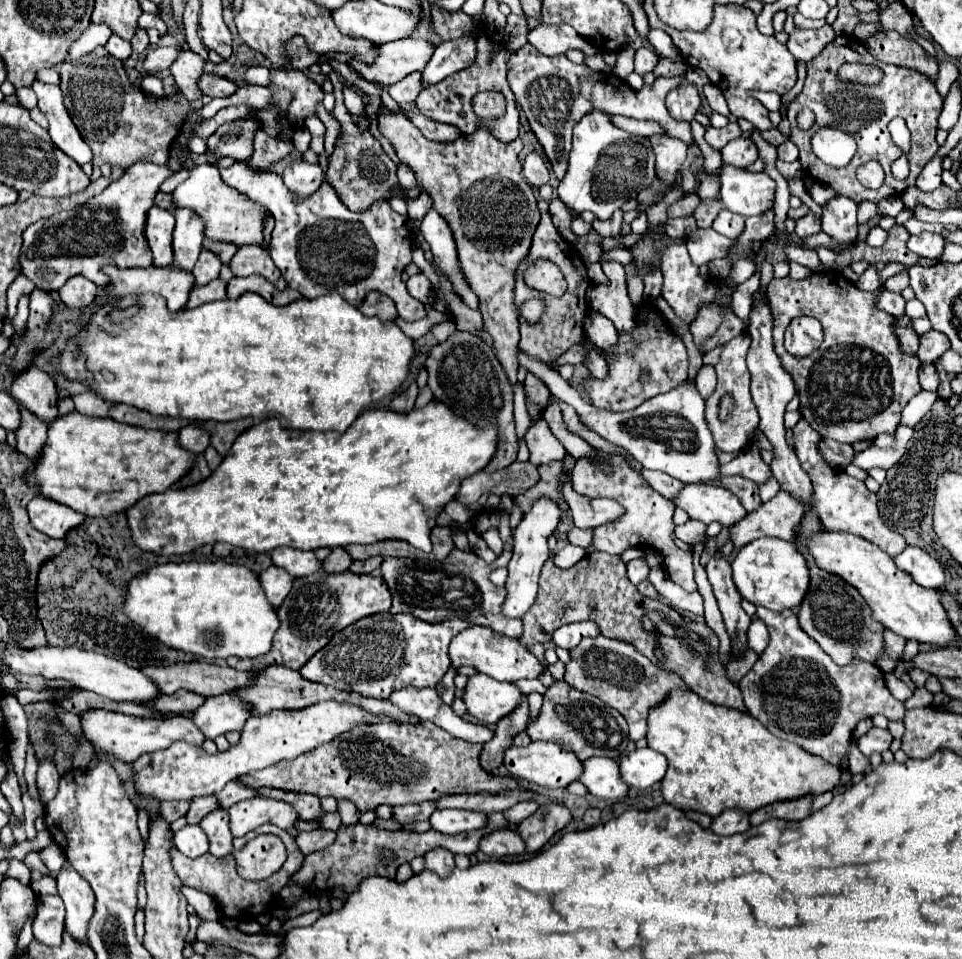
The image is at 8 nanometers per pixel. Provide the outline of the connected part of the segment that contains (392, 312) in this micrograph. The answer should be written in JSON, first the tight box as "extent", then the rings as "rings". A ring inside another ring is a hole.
{"extent":[360,294,398,322],"rings":[[[368,294],[366,296],[366,300],[362,302],[362,306],[360,306],[360,312],[364,314],[364,316],[376,316],[380,322],[394,322],[396,318],[398,318],[398,314],[396,314],[396,306],[394,306],[394,302],[388,298],[388,296],[384,296],[384,294]]]}

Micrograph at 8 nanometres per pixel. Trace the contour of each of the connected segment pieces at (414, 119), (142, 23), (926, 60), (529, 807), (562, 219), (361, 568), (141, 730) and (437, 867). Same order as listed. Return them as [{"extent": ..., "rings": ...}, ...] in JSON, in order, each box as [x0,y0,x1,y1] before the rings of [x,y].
[{"extent":[402,112,460,142],"rings":[[[402,112],[414,126],[418,126],[418,130],[428,138],[428,140],[434,140],[434,142],[452,142],[454,138],[460,136],[460,130],[452,124],[442,124],[442,122],[436,122],[436,120],[430,120],[426,118],[424,114],[420,112]]]},{"extent":[138,12,168,35],"rings":[[[144,12],[144,14],[140,16],[138,28],[144,28],[144,30],[146,30],[146,28],[156,28],[162,35],[166,35],[168,30],[162,18],[158,18],[156,14],[148,14],[148,12]]]},{"extent":[866,30,938,83],"rings":[[[882,30],[870,36],[866,40],[866,48],[880,62],[896,64],[896,66],[910,66],[918,72],[928,74],[928,78],[932,78],[933,83],[936,82],[938,74],[936,58],[930,56],[926,50],[922,50],[922,46],[900,36],[894,30]]]},{"extent":[504,800,540,824],"rings":[[[536,800],[518,802],[516,806],[512,806],[512,808],[508,808],[508,810],[504,812],[504,818],[508,818],[510,824],[518,824],[518,822],[522,822],[524,818],[532,816],[532,814],[538,810],[538,806],[540,806],[540,804],[538,804]]]},{"extent":[550,198,576,242],"rings":[[[554,198],[554,200],[550,202],[550,216],[554,218],[554,226],[560,230],[560,234],[562,234],[566,240],[574,242],[576,236],[570,232],[570,224],[572,224],[570,212],[568,212],[568,208],[564,206],[564,202],[562,202],[560,198]]]},{"extent":[350,556,382,574],"rings":[[[376,556],[376,558],[368,558],[368,560],[364,560],[364,562],[352,562],[352,566],[350,566],[350,572],[354,572],[354,574],[372,574],[372,572],[376,572],[378,568],[380,568],[380,564],[382,564],[382,558],[380,556]]]},{"extent":[80,710,206,764],"rings":[[[88,710],[80,716],[80,720],[82,720],[82,732],[84,732],[86,740],[90,740],[96,750],[100,748],[102,752],[108,752],[128,764],[132,764],[136,758],[140,758],[140,754],[164,750],[178,740],[184,740],[194,746],[202,746],[202,742],[206,740],[204,734],[198,730],[198,726],[190,718],[182,718],[182,716],[156,720],[156,718],[126,716],[126,714],[108,712],[108,710]]]},{"extent":[424,848,454,876],"rings":[[[436,848],[428,854],[424,854],[424,868],[438,874],[438,876],[448,876],[454,870],[454,854],[444,850],[444,848]]]}]

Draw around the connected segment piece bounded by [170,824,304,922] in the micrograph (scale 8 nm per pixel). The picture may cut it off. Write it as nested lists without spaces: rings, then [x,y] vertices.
[[[262,824],[262,826],[258,826],[256,830],[248,832],[246,836],[234,838],[234,852],[242,850],[244,844],[250,842],[252,838],[256,838],[256,836],[260,836],[260,834],[268,834],[268,832],[272,832],[272,834],[276,834],[276,836],[282,838],[282,842],[284,842],[284,846],[286,846],[286,852],[288,852],[288,858],[286,858],[284,866],[282,866],[276,874],[272,874],[270,878],[266,878],[266,880],[244,880],[244,878],[240,878],[238,872],[236,872],[234,854],[230,854],[230,856],[226,856],[226,858],[216,858],[216,856],[212,856],[212,854],[204,854],[204,856],[200,856],[200,858],[186,858],[186,856],[180,854],[176,848],[172,848],[172,854],[170,854],[170,856],[172,856],[172,866],[174,866],[176,874],[180,876],[180,880],[184,882],[184,886],[202,890],[202,892],[206,892],[206,894],[214,894],[218,906],[222,906],[222,910],[224,910],[224,912],[222,912],[224,916],[228,916],[228,918],[232,918],[232,920],[238,920],[238,922],[248,922],[248,920],[256,918],[260,912],[266,910],[266,906],[278,896],[278,892],[286,886],[286,882],[290,880],[290,876],[302,866],[302,860],[304,860],[302,852],[298,850],[298,846],[296,846],[296,842],[294,842],[294,836],[292,836],[290,832],[286,832],[286,830],[280,830],[280,828],[274,826],[274,824]]]

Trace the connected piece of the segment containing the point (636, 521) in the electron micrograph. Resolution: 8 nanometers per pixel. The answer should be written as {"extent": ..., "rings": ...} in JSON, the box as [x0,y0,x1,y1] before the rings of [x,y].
{"extent":[572,456,696,592],"rings":[[[608,456],[608,458],[614,464],[614,474],[610,474],[610,476],[606,476],[600,468],[592,466],[592,462],[588,462],[586,458],[578,460],[572,470],[574,492],[588,496],[588,498],[614,498],[626,508],[626,514],[618,522],[612,522],[612,524],[606,524],[606,526],[600,526],[594,530],[594,538],[592,538],[592,544],[586,548],[586,554],[590,554],[594,550],[602,550],[608,554],[622,554],[634,542],[646,542],[650,548],[654,548],[662,556],[662,566],[664,566],[664,572],[668,574],[668,578],[672,582],[676,582],[678,586],[682,586],[684,590],[694,592],[696,582],[694,582],[692,552],[680,550],[674,543],[676,525],[672,522],[672,514],[674,514],[676,506],[672,502],[668,502],[664,496],[660,496],[656,490],[652,490],[648,486],[648,482],[644,482],[644,478],[638,472],[634,472],[622,456]]]}

